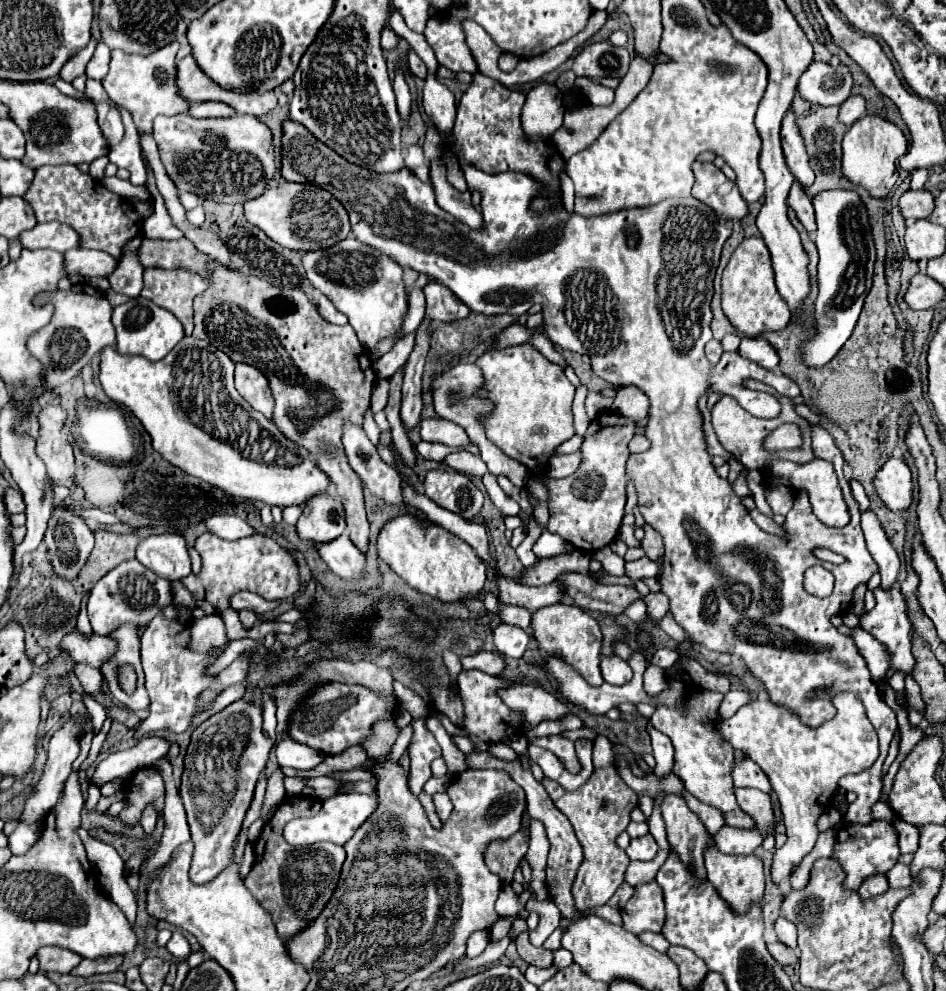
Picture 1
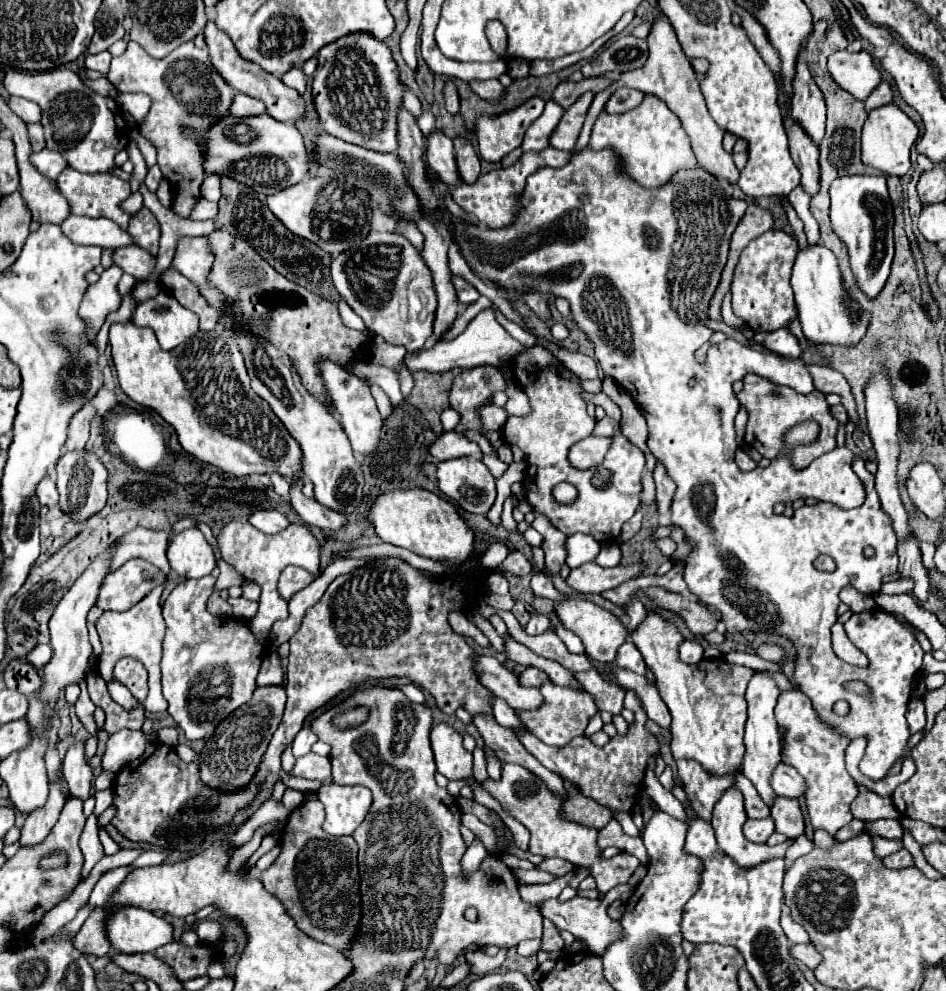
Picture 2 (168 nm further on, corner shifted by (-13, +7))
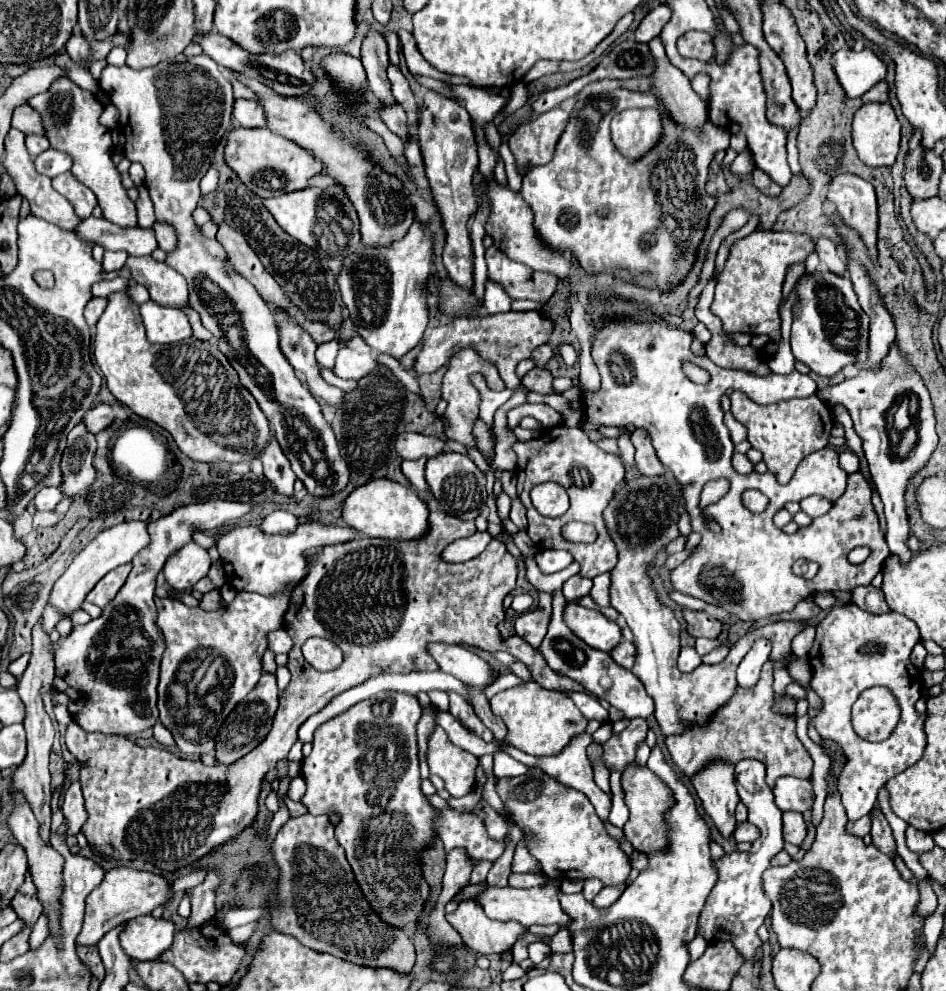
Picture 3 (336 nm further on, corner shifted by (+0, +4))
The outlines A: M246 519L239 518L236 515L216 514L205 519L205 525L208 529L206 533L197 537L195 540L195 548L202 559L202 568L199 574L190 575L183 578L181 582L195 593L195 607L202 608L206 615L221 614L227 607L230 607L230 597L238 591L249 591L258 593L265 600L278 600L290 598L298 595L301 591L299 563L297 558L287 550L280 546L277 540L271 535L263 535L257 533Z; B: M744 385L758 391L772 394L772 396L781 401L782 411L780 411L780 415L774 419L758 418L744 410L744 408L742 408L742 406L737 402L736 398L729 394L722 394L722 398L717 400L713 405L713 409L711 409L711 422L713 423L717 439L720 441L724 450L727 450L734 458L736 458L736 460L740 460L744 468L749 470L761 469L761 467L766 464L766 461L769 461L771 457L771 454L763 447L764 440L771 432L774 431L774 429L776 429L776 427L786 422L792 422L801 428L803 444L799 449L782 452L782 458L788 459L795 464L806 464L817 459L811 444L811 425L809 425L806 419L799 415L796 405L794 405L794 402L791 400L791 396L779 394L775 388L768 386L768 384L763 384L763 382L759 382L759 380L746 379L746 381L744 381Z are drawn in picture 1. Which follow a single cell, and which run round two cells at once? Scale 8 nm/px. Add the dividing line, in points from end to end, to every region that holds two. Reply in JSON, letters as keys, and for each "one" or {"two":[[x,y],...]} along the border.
{"A":{"two":[[208,531],[212,531],[230,540],[256,534]]},"B":"one"}

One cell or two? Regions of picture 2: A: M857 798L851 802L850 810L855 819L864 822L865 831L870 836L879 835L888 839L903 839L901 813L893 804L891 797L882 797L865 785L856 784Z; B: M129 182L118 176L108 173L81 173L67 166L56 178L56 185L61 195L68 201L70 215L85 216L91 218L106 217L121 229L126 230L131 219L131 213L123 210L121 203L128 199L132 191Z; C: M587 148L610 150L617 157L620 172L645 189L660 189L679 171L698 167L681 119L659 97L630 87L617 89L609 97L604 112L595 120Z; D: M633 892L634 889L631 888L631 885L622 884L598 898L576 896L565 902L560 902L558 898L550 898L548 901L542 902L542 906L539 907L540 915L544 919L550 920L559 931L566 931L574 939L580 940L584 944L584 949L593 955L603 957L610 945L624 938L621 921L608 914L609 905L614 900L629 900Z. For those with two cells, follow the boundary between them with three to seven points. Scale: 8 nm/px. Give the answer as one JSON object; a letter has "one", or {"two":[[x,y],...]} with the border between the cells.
{"A":{"two":[[898,819],[878,818],[864,822]]},"B":"one","C":{"two":[[645,94],[638,104],[628,110],[620,113],[604,112]]},"D":"one"}

